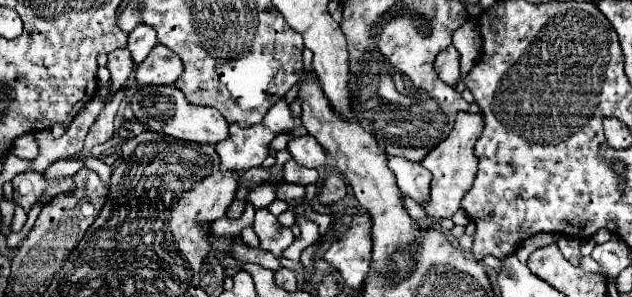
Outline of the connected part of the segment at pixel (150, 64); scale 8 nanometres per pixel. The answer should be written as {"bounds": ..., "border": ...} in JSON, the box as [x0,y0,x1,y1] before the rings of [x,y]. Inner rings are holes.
{"bounds":[135,44,183,86],"border":[[[157,44],[151,54],[137,66],[135,78],[139,86],[149,84],[173,84],[181,76],[183,64],[175,56],[175,52],[169,52],[163,44]]]}

